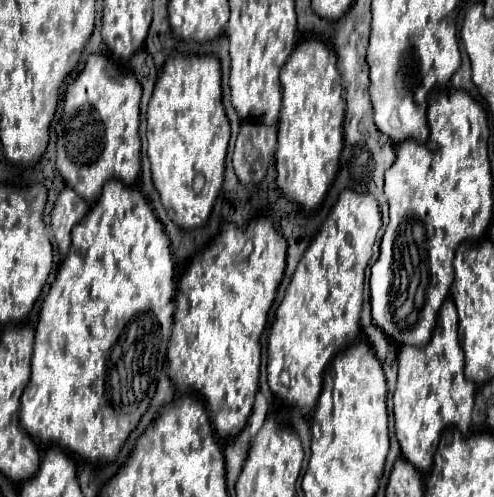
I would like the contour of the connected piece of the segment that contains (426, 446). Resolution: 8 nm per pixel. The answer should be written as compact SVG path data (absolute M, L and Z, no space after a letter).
M451 298L441 306L437 324L431 332L431 340L425 346L401 346L399 350L399 376L393 394L395 436L401 444L401 454L417 470L431 470L433 454L439 444L441 430L453 424L467 434L473 410L475 382L465 378L463 350L459 344L457 310Z

